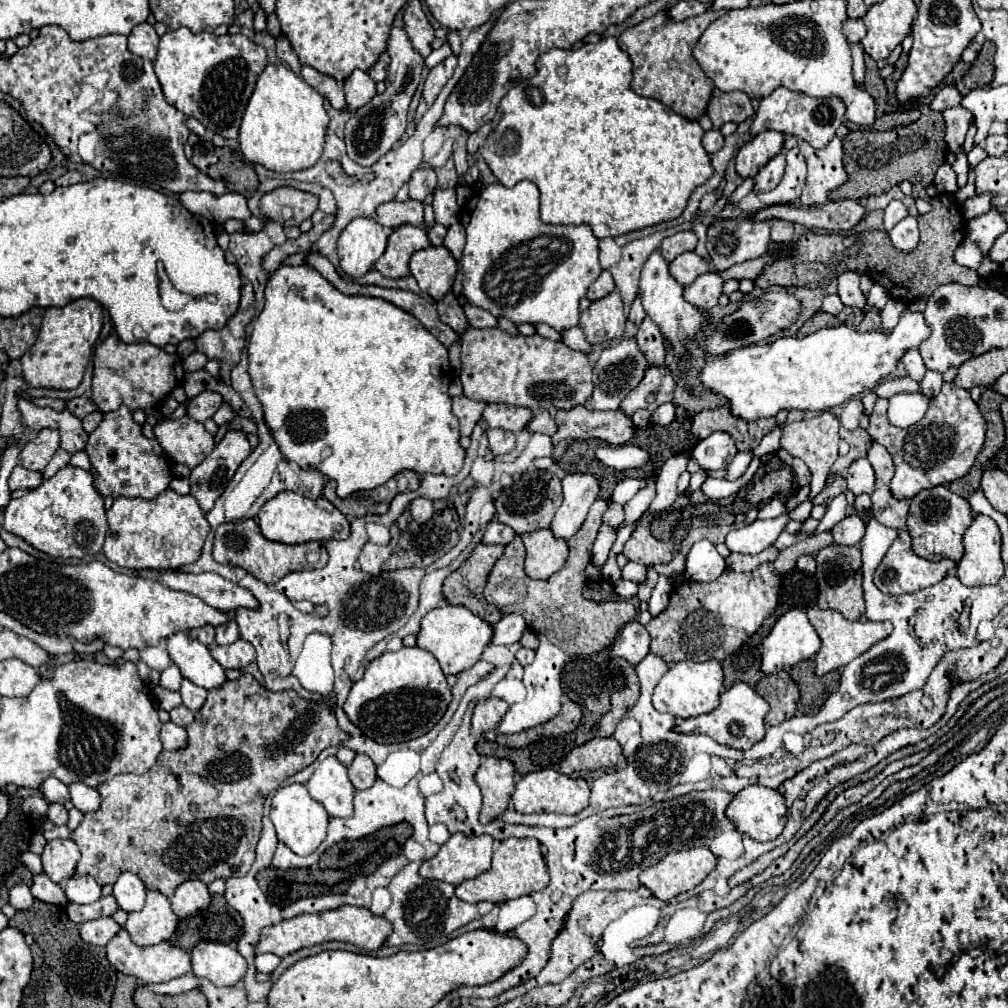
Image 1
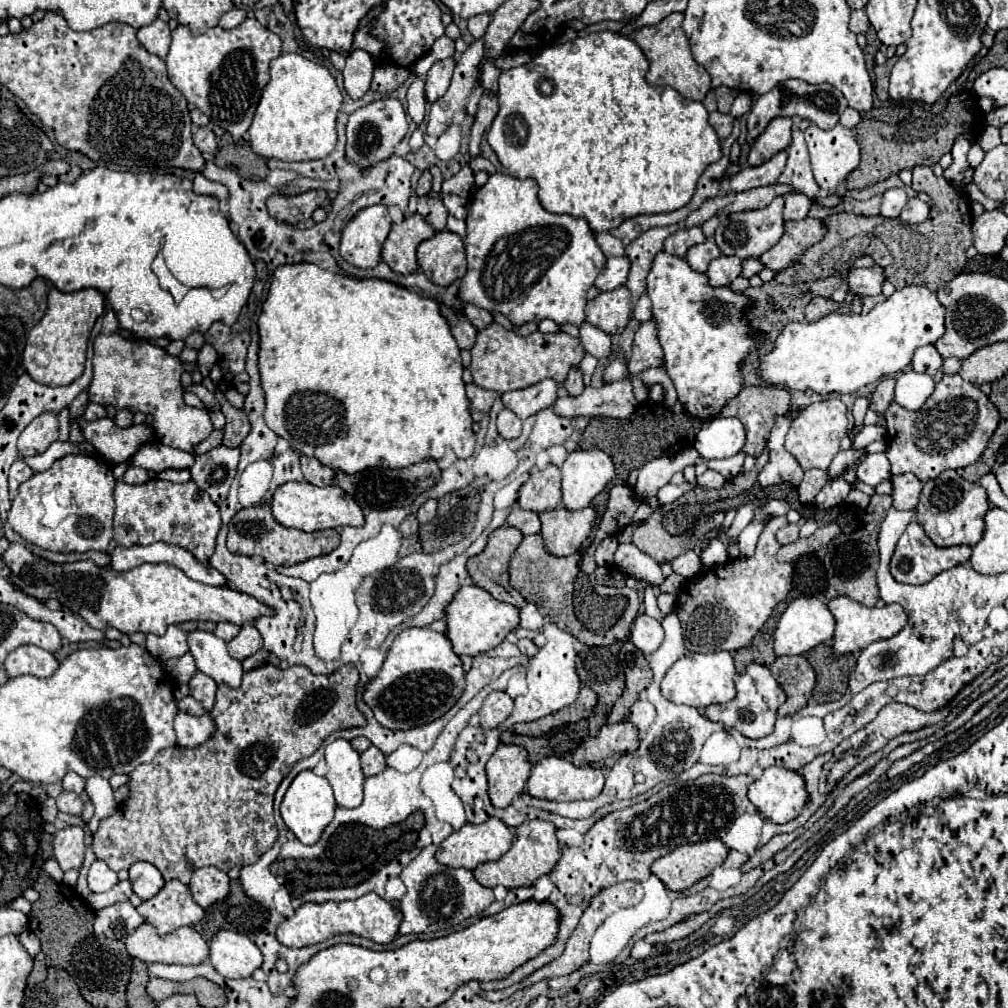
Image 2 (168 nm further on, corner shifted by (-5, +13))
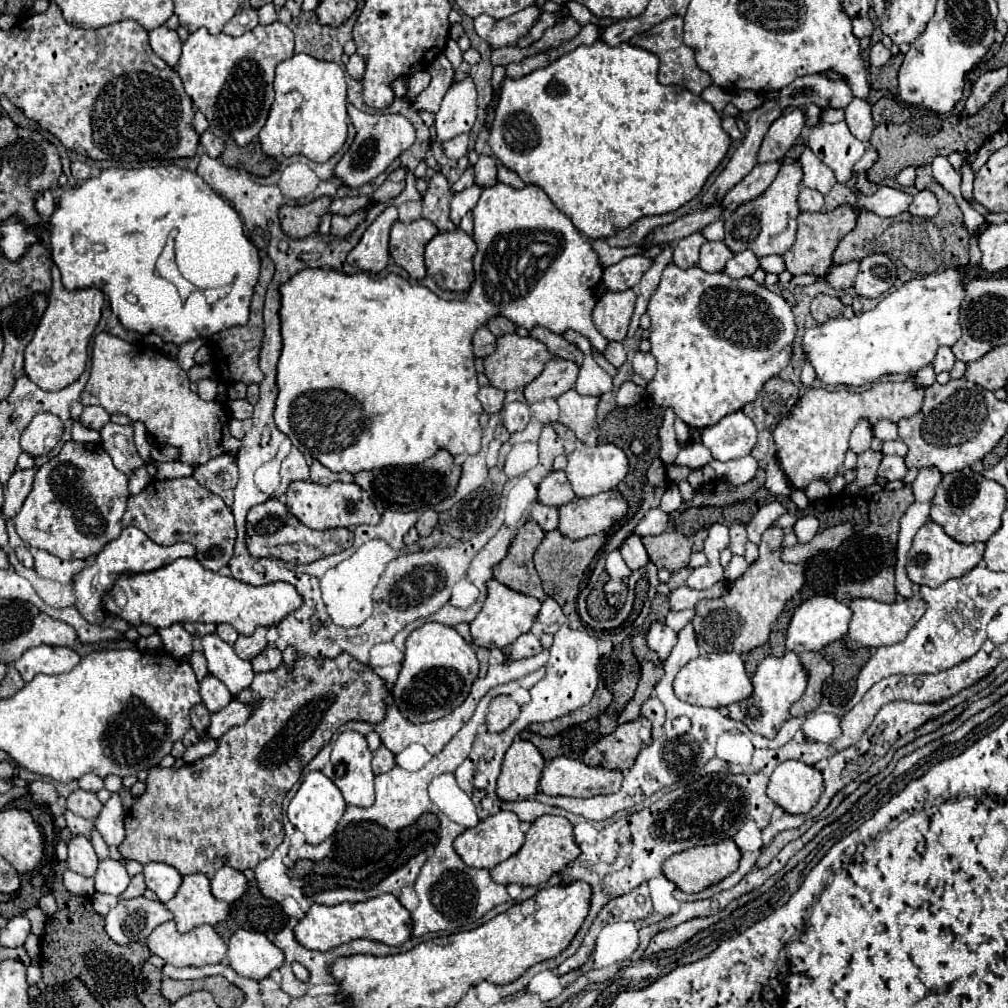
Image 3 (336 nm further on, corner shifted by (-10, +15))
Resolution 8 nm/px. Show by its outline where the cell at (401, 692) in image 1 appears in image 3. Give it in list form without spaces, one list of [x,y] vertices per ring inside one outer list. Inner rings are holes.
[[[425,623],[409,633],[405,643],[405,657],[399,677],[391,689],[393,703],[411,723],[437,721],[457,709],[479,673],[475,649],[453,629],[441,623]]]

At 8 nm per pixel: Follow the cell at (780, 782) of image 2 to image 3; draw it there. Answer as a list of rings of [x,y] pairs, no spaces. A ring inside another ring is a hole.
[[[783,761],[771,773],[767,795],[789,815],[803,815],[813,809],[823,793],[823,777],[801,761]]]

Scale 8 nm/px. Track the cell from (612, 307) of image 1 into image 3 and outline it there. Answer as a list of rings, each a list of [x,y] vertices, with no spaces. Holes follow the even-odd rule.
[[[633,289],[621,293],[607,291],[593,309],[593,323],[605,339],[623,341],[629,329],[633,307],[635,307]]]

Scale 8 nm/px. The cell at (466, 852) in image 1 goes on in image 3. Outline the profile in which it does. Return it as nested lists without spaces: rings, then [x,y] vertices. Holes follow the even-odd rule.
[[[501,811],[497,815],[487,817],[485,821],[479,821],[475,827],[463,831],[453,841],[453,847],[465,865],[479,869],[493,869],[497,863],[515,855],[523,843],[525,843],[525,835],[521,831],[521,821],[517,819],[517,815],[511,811]]]

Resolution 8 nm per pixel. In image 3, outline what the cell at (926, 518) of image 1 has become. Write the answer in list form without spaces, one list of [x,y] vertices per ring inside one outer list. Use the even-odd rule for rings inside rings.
[[[965,467],[949,473],[937,485],[935,497],[931,501],[931,521],[939,523],[943,531],[959,543],[987,541],[1001,527],[1001,513],[1007,509],[1005,487],[997,481],[985,479],[981,473]],[[959,477],[961,477],[961,499],[959,499]]]

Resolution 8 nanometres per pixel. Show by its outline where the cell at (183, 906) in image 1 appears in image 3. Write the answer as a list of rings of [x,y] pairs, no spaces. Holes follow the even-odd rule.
[[[227,865],[217,869],[215,875],[211,877],[213,897],[219,901],[225,901],[225,903],[233,903],[235,899],[239,899],[245,893],[245,887],[247,887],[245,875]]]

